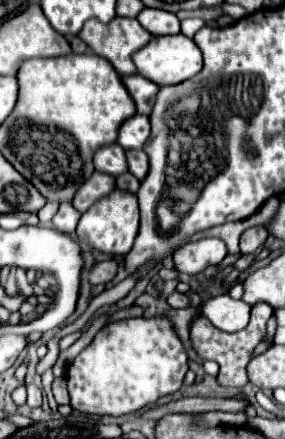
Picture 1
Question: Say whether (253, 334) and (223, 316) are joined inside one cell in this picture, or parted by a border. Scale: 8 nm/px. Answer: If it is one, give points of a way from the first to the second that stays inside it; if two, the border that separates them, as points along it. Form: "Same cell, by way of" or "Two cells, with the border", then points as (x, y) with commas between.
Two cells, with the border (199, 315), (206, 317), (208, 321), (214, 324), (214, 327), (226, 333), (235, 333), (248, 326), (251, 306)

